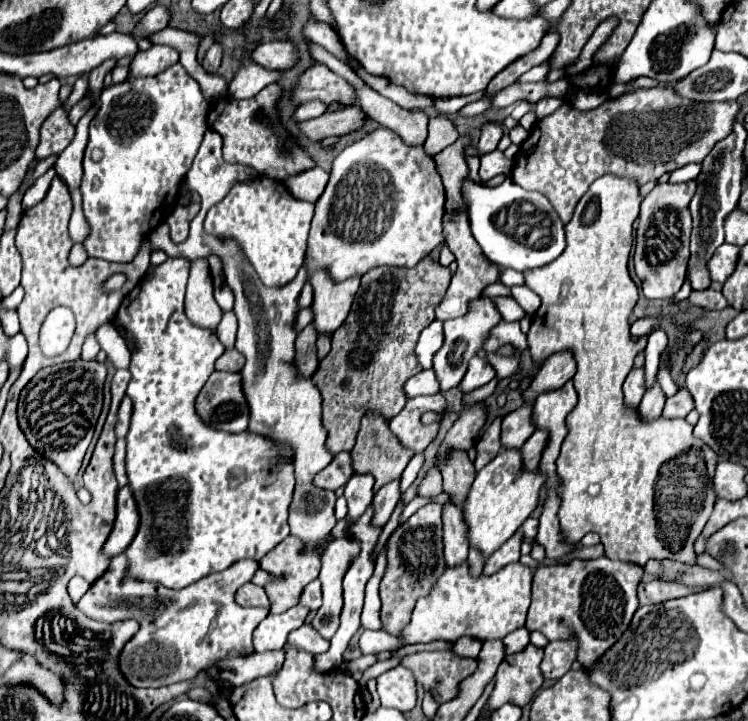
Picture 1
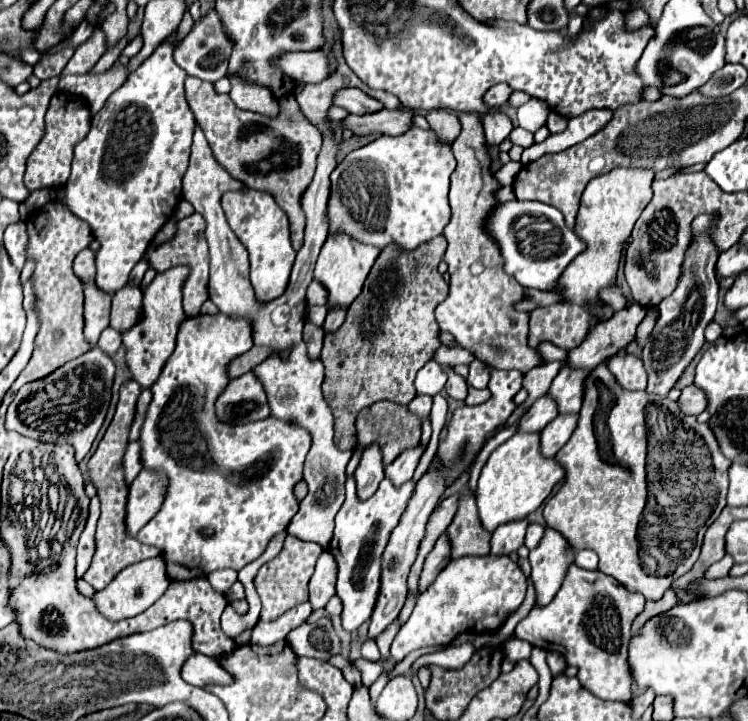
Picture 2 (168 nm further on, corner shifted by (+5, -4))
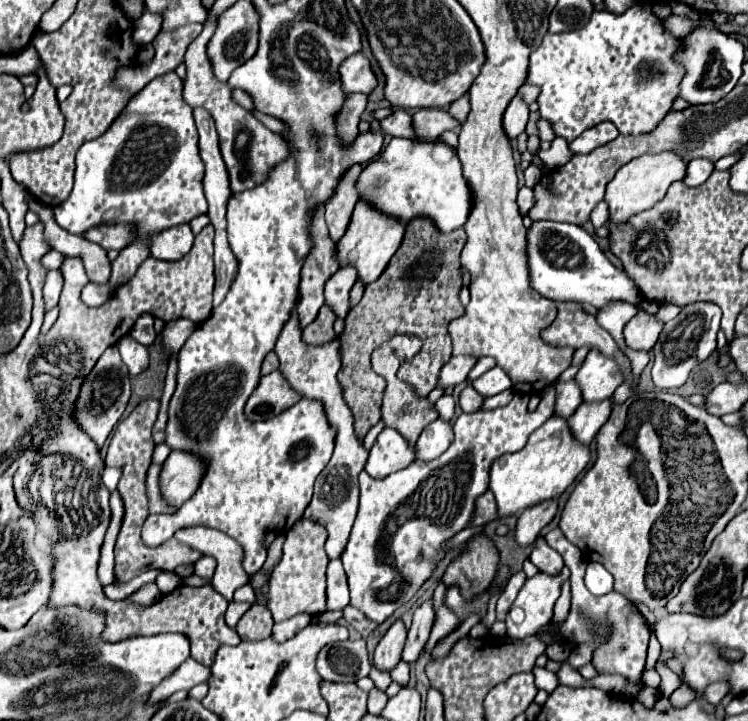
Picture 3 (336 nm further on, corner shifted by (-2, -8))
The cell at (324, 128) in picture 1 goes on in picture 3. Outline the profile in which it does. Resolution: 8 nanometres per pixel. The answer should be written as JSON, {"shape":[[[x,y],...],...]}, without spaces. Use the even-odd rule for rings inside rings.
{"shape":[[[427,108],[427,110],[419,110],[417,114],[413,114],[413,128],[419,136],[425,136],[425,138],[437,138],[445,130],[455,130],[457,126],[459,122],[451,118],[445,108],[439,108],[439,110]]]}

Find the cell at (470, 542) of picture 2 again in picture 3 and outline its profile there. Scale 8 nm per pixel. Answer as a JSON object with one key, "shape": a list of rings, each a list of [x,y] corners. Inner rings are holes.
{"shape":[[[477,536],[469,544],[469,550],[449,564],[443,584],[445,588],[459,584],[459,592],[463,592],[463,596],[477,596],[483,592],[483,588],[489,588],[491,580],[495,578],[497,562],[499,552],[493,542],[485,536]]]}

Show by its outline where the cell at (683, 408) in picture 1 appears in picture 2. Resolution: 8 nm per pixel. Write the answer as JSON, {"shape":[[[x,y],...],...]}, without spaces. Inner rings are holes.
{"shape":[[[694,384],[692,386],[686,386],[678,398],[678,404],[684,412],[688,412],[690,416],[698,416],[700,412],[706,410],[706,398],[704,398],[704,392],[698,390]]]}

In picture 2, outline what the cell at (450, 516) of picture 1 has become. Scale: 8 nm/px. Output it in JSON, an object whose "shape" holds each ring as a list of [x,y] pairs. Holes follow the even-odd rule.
{"shape":[[[444,532],[436,544],[434,544],[434,550],[426,556],[426,562],[424,562],[424,570],[420,574],[420,592],[438,576],[440,570],[446,568],[446,564],[450,562],[450,544],[448,544],[448,534]]]}

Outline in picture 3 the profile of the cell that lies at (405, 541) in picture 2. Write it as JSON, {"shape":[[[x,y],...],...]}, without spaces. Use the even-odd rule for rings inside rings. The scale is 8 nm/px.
{"shape":[[[397,620],[389,632],[381,638],[381,642],[375,648],[375,656],[373,656],[373,666],[381,672],[391,672],[391,668],[395,668],[395,664],[399,664],[401,660],[401,652],[403,652],[403,644],[405,644],[405,624],[401,620]]]}

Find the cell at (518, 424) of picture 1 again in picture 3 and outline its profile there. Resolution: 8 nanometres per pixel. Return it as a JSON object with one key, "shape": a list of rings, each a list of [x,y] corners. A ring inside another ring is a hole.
{"shape":[[[569,380],[569,382],[559,382],[555,388],[557,388],[555,414],[569,418],[575,412],[575,408],[583,402],[583,396],[579,392],[579,384],[575,384],[575,380]]]}

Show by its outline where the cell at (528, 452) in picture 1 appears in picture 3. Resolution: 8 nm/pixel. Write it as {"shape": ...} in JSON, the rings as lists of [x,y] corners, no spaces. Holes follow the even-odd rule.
{"shape":[[[605,398],[601,402],[583,402],[573,416],[569,418],[569,426],[573,436],[583,442],[589,444],[595,434],[599,432],[599,428],[607,422],[609,414],[611,414],[611,398]]]}

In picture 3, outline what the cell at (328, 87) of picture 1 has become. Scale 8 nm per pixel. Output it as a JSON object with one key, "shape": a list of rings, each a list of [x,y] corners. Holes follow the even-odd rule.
{"shape":[[[397,110],[393,112],[391,116],[387,116],[383,122],[381,122],[381,128],[385,134],[391,134],[391,136],[399,136],[399,138],[409,138],[409,140],[423,140],[421,136],[415,134],[413,130],[413,116],[405,110]]]}

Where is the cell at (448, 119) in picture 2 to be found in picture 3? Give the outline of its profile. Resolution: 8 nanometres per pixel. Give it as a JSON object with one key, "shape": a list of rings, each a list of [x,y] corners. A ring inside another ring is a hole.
{"shape":[[[469,94],[467,96],[461,96],[459,100],[455,100],[451,106],[449,106],[449,114],[453,118],[457,118],[459,122],[465,122],[467,114],[469,114]]]}

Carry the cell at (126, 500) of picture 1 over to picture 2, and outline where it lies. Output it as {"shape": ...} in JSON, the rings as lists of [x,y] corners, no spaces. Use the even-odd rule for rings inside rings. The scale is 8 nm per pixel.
{"shape":[[[146,470],[136,476],[128,486],[128,504],[126,504],[126,532],[136,536],[136,532],[160,510],[164,500],[166,478],[160,472]]]}

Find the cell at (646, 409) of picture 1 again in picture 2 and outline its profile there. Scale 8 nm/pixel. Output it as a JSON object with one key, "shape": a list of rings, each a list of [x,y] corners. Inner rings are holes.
{"shape":[[[700,214],[692,220],[692,244],[684,256],[684,268],[676,290],[668,296],[660,308],[660,320],[656,322],[648,344],[642,352],[642,362],[648,372],[648,394],[668,396],[670,388],[676,384],[684,368],[692,362],[696,352],[704,344],[704,328],[714,318],[718,304],[718,280],[714,276],[714,266],[718,260],[718,246],[710,236],[710,228],[718,220],[718,214]]]}

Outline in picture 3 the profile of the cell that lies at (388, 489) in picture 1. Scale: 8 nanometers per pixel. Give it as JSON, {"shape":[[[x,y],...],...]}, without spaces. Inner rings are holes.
{"shape":[[[441,418],[433,420],[419,436],[417,440],[417,458],[419,460],[433,460],[439,454],[443,454],[443,450],[447,450],[447,446],[453,440],[453,428],[451,422],[445,422]]]}

